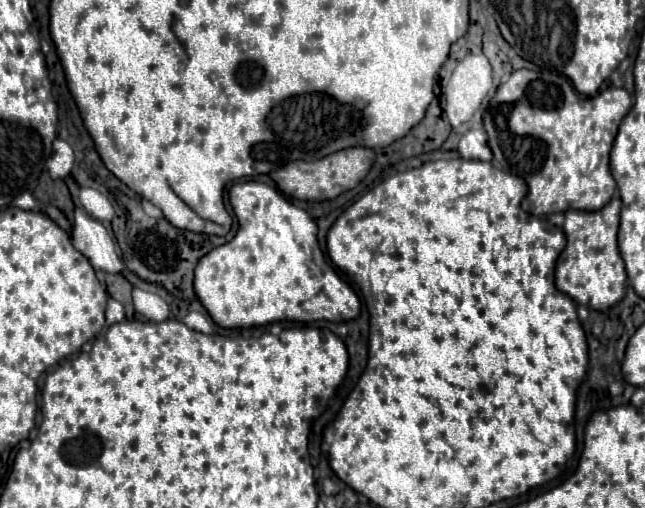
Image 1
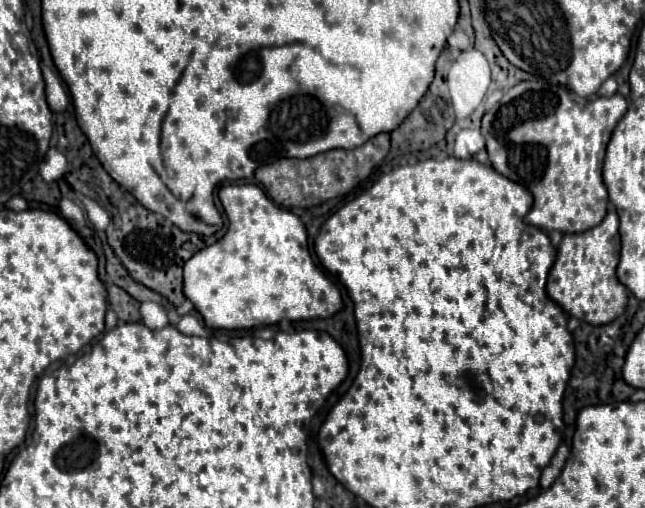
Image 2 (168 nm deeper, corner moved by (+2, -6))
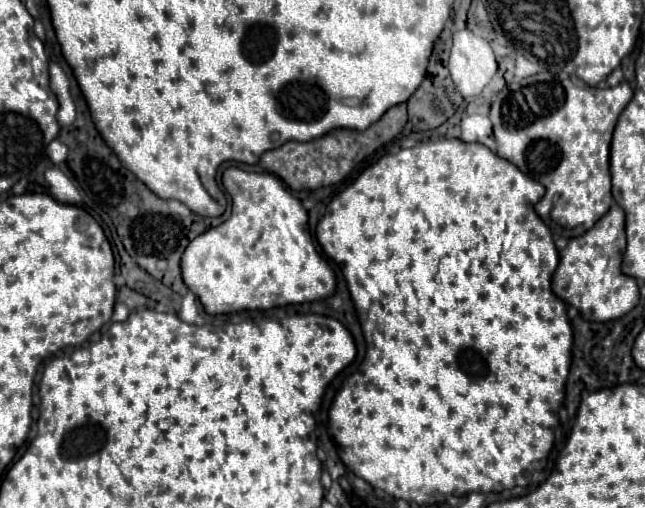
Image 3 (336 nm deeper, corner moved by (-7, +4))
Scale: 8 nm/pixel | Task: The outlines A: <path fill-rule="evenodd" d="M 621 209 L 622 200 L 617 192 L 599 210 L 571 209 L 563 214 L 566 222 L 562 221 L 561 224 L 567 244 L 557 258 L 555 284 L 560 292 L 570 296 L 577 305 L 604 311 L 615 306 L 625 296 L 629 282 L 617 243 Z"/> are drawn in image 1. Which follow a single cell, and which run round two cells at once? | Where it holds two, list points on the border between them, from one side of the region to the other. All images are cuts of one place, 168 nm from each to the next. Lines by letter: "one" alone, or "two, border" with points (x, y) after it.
A: one

